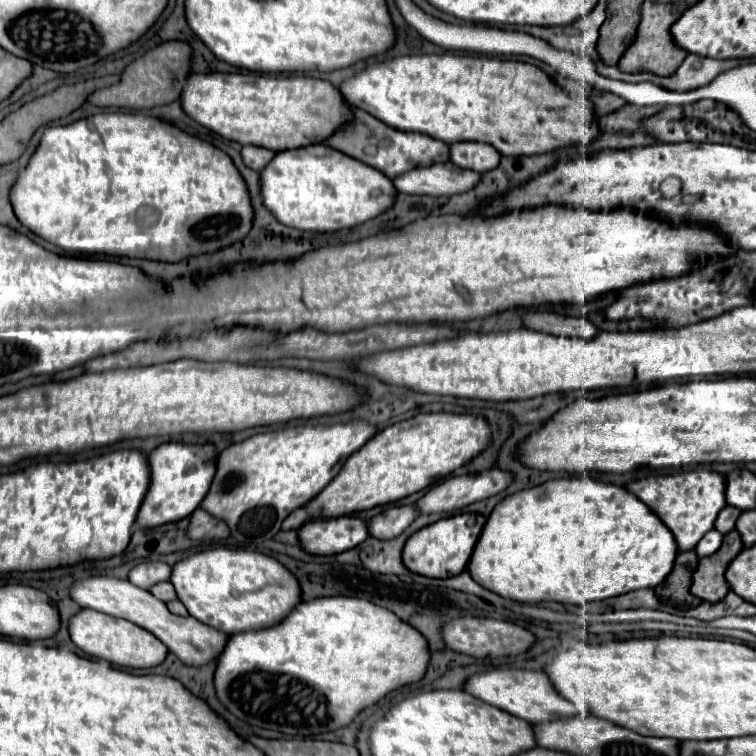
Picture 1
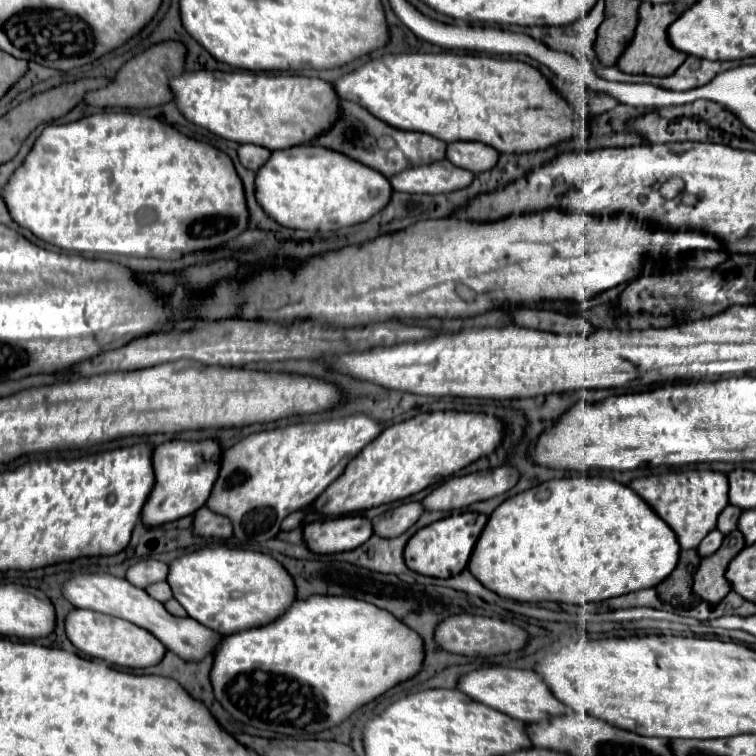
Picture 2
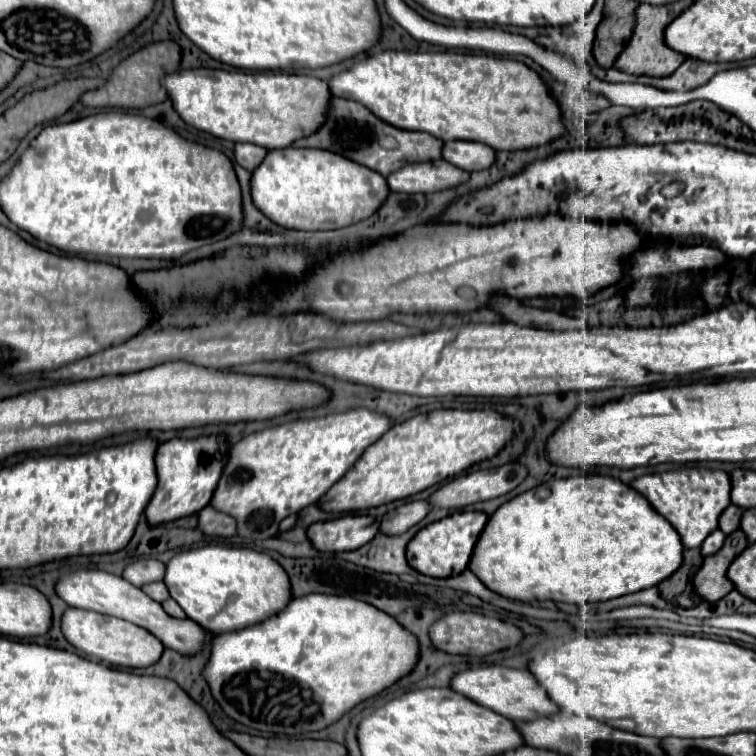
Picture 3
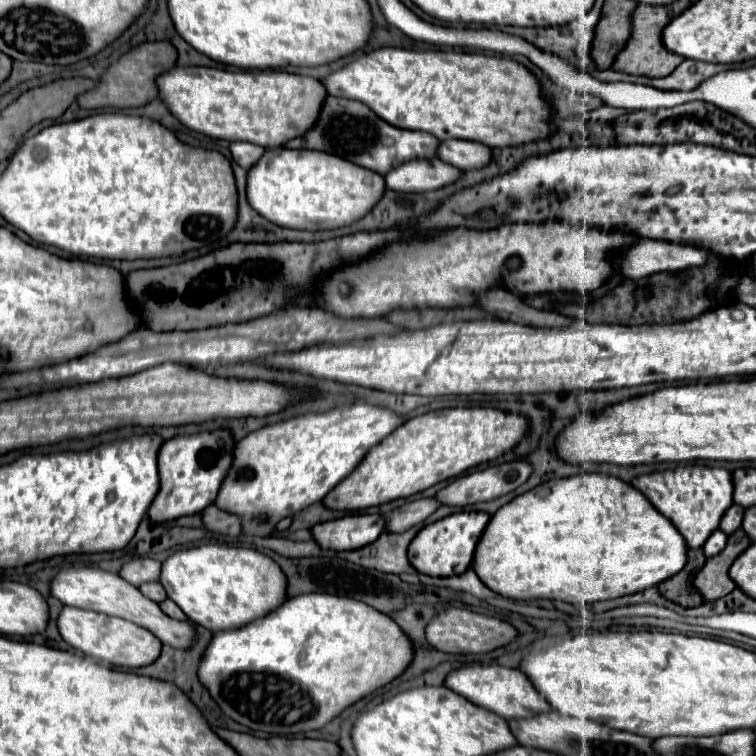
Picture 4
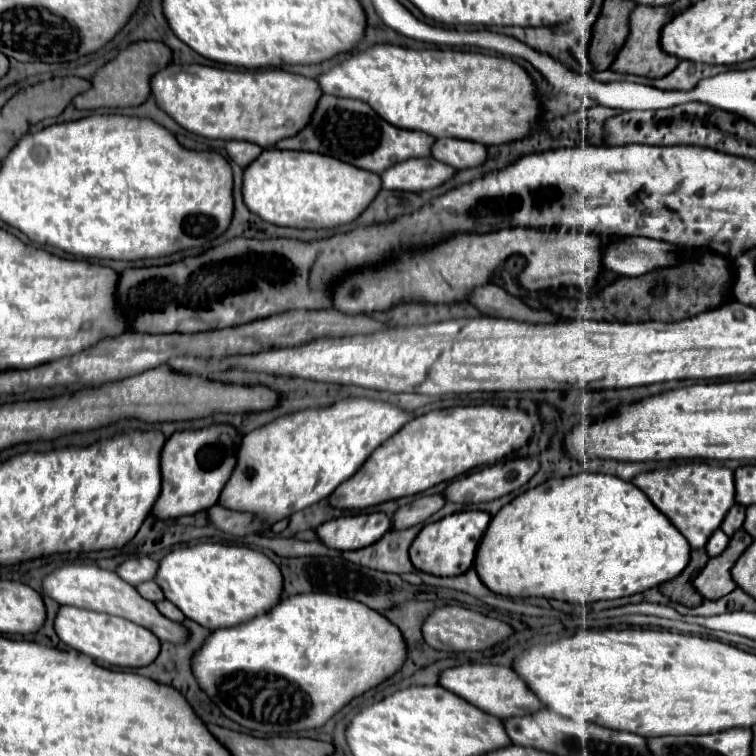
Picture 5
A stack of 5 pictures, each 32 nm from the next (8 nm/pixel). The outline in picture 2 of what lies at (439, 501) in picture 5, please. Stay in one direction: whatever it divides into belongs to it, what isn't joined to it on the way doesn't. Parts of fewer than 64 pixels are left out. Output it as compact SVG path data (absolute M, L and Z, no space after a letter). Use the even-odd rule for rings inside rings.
M410 502L410 504L402 504L398 508L392 508L388 512L384 512L376 524L374 524L374 534L380 538L394 538L400 536L402 532L406 532L424 512L420 502Z

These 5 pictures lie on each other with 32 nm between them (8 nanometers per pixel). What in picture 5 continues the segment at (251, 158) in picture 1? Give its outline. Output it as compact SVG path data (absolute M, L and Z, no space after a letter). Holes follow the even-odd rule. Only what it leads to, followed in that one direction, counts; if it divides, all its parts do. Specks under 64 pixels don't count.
M232 140L232 142L226 142L226 150L228 150L230 158L232 158L238 166L246 168L248 164L252 164L252 162L262 154L262 150L264 150L264 148L260 148L260 146L252 144L252 142Z

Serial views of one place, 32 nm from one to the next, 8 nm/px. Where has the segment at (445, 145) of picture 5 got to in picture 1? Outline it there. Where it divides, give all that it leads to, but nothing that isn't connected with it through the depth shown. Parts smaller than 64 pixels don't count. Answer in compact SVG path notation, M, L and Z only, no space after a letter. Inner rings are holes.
M456 142L450 146L450 160L474 172L488 172L500 164L502 154L496 148L482 142Z

